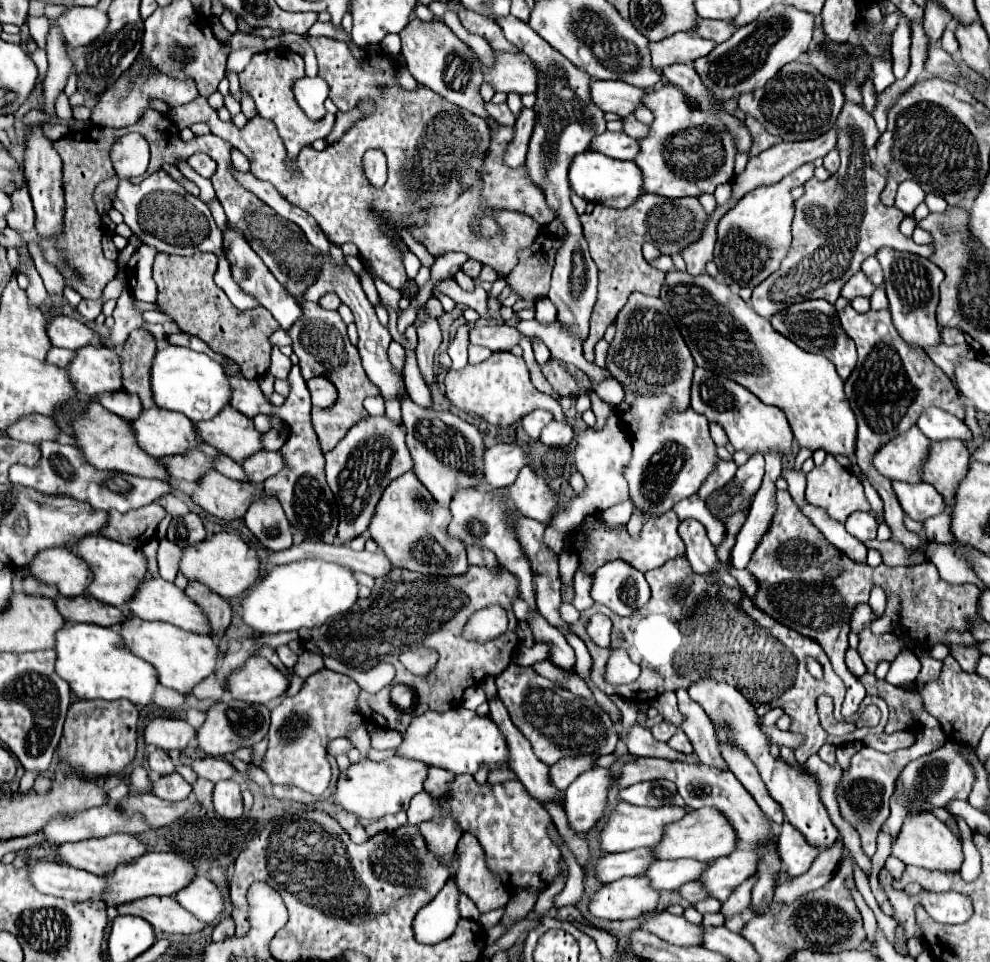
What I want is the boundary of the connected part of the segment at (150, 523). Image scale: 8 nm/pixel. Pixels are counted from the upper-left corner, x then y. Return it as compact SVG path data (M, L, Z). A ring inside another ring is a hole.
M150 503L148 507L140 507L128 513L108 511L108 527L104 527L100 535L138 549L144 541L156 535L156 527L164 515L166 511L158 503Z

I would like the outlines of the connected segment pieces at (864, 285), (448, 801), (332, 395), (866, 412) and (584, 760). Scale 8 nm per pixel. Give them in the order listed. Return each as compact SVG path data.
M858 271L856 275L852 275L850 279L848 279L848 283L844 285L844 289L842 289L842 297L846 297L848 301L852 301L854 297L872 297L872 293L874 293L874 285L864 277L864 273L862 271Z
M456 775L452 785L448 785L448 795L444 801L434 799L426 791L416 795L408 807L408 823L420 825L442 813L454 817L460 833L472 833L480 841L486 855L486 867L500 877L500 883L508 891L528 891L530 895L540 895L560 875L562 857L558 847L548 837L550 815L526 793L520 781L478 785L472 775Z
M312 377L308 381L308 389L312 395L312 407L326 409L328 405L332 405L336 401L336 387L328 379Z
M850 305L838 313L840 323L848 337L856 343L858 363L852 375L844 383L846 397L852 405L852 411L858 421L858 437L856 437L856 461L868 481L874 485L878 495L884 501L884 521L892 531L890 541L904 545L906 551L914 551L918 545L918 535L910 533L904 527L904 511L890 487L890 481L882 477L872 467L872 455L894 435L908 431L920 417L926 407L940 407L958 419L964 419L964 397L954 389L950 377L936 367L930 357L920 349L904 343L896 327L892 325L890 311L868 311L856 313Z
M572 755L550 765L550 779L556 789L566 789L580 773L588 771L596 755Z

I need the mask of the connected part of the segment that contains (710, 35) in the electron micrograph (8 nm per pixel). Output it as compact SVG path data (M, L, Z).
M696 19L694 33L704 39L712 39L716 43L724 43L734 33L734 27L726 21L710 21L710 19Z

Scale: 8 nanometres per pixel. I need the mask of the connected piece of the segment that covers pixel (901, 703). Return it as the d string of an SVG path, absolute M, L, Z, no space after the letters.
M872 673L858 677L866 689L866 695L882 697L890 707L890 719L886 723L886 733L908 729L908 725L918 725L914 713L922 707L922 699L916 691L902 691L900 687L890 685L888 681L876 679Z

